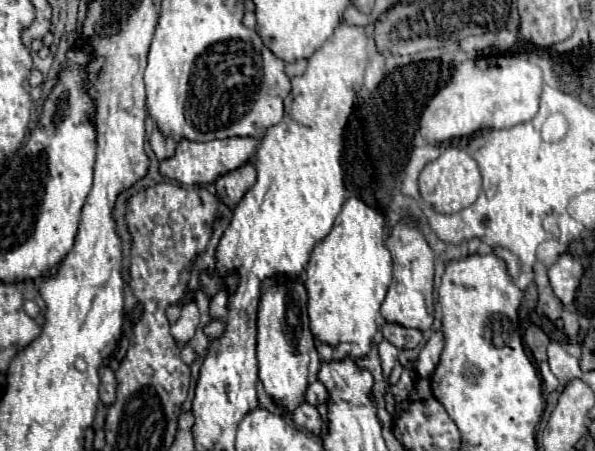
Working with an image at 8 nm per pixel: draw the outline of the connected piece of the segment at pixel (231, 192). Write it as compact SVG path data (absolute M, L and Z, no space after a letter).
M251 160L245 166L217 178L217 182L215 182L217 196L233 210L237 206L237 202L243 198L243 194L255 184L255 178L257 178L257 174L255 174L255 166Z

